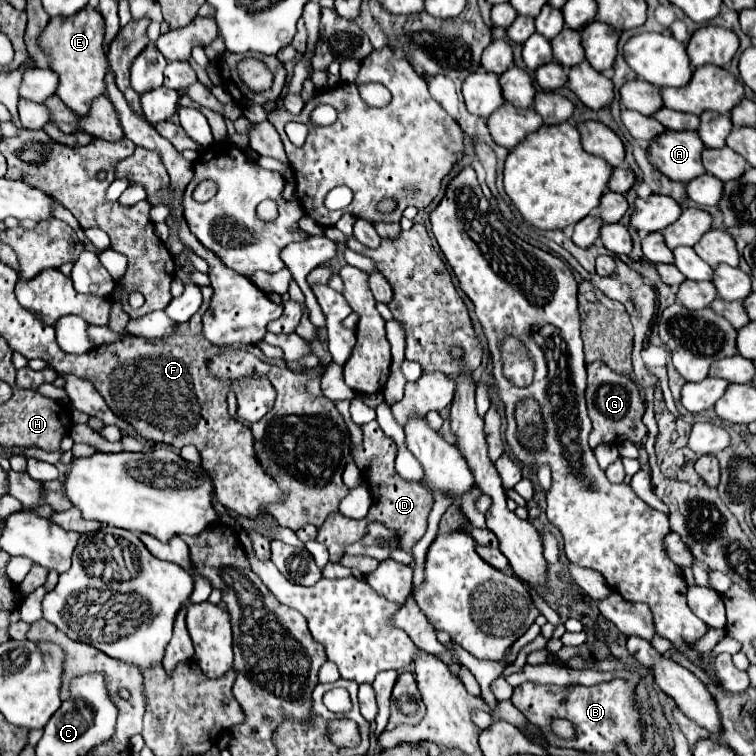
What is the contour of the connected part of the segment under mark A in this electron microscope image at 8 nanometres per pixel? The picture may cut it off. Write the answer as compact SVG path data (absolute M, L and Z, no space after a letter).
M667 130L649 146L651 164L671 180L691 182L705 174L701 152L703 140L697 132L671 132Z

